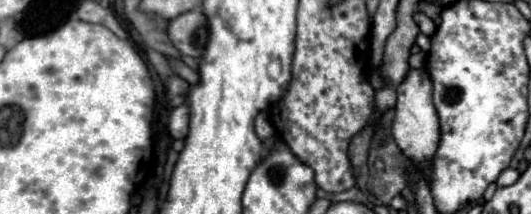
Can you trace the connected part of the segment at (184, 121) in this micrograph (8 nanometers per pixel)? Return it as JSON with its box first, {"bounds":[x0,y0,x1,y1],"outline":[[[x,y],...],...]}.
{"bounds":[167,103,189,139],"outline":[[[183,103],[169,113],[169,123],[167,123],[171,139],[185,139],[189,131],[189,105]]]}

